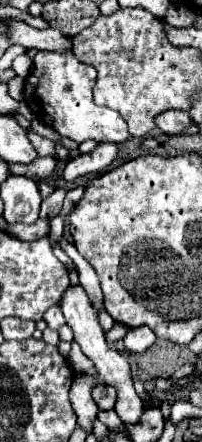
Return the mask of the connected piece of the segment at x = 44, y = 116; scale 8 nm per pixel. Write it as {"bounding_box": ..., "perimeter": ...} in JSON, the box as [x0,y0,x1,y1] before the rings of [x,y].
{"bounding_box":[25,51,131,143],"perimeter":[[[37,51],[33,57],[33,71],[25,79],[25,103],[35,113],[35,117],[53,127],[59,135],[69,137],[77,143],[87,139],[107,141],[107,143],[125,143],[131,135],[125,127],[125,119],[117,111],[97,107],[91,97],[91,89],[95,87],[97,71],[91,65],[77,61],[71,51],[55,53],[55,51]]]}

